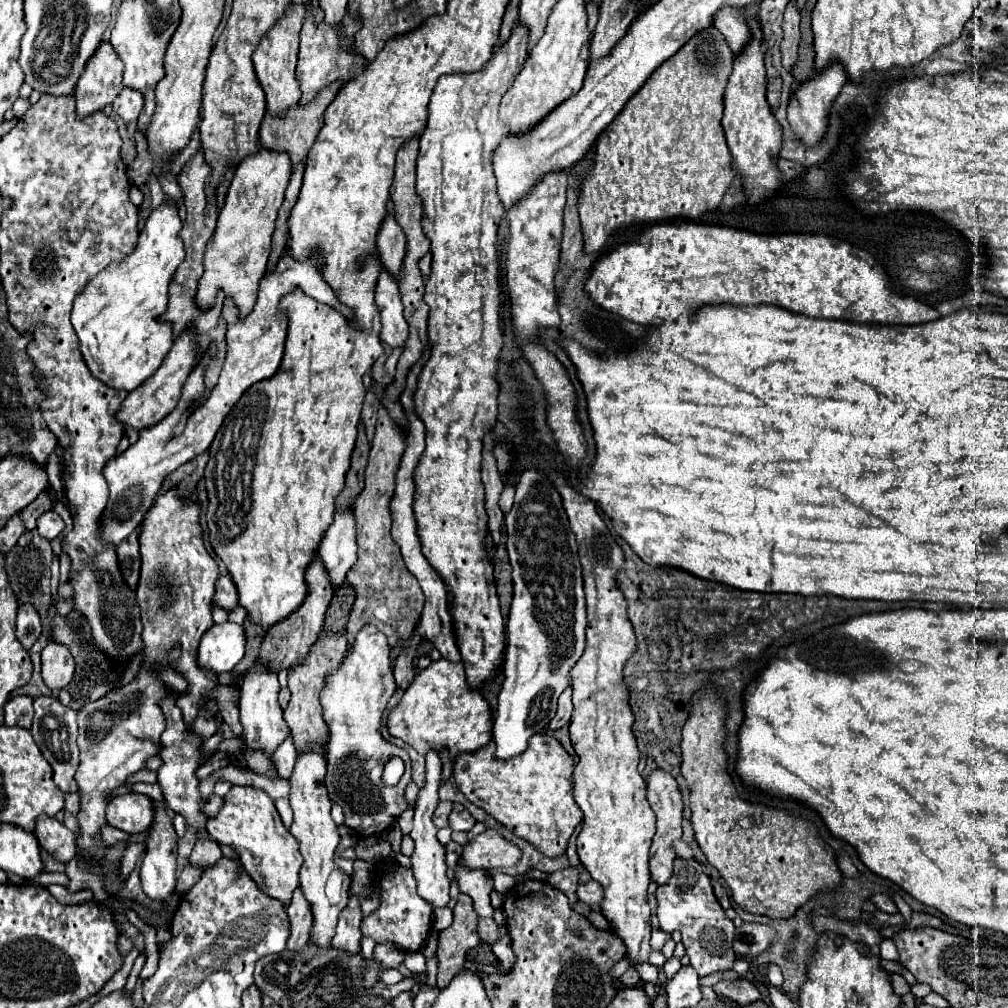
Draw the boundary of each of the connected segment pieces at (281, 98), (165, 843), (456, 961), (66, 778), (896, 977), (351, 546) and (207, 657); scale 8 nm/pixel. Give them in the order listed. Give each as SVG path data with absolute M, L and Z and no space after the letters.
M288 5L286 13L282 19L276 21L276 25L268 31L268 35L260 41L252 55L254 71L258 75L258 81L266 93L266 107L272 115L284 113L286 109L294 107L300 103L300 89L298 89L298 79L296 79L296 59L298 59L298 33L302 29L302 23L306 19L306 7L292 7Z
M156 801L156 817L152 823L150 837L146 839L146 855L142 861L142 889L144 893L158 901L166 903L176 891L176 831L172 821L166 817L164 807Z
M470 897L458 899L454 907L454 921L440 933L438 945L438 989L442 989L464 967L466 951L480 943L478 915Z
M36 697L34 699L34 721L32 721L30 733L38 749L42 751L42 755L48 759L48 763L54 769L54 783L62 791L78 791L78 787L74 787L74 781L72 781L72 775L76 773L76 767L78 767L76 711L72 711L70 707L64 707L56 697Z
M891 973L890 981L892 981L894 993L896 993L897 995L903 996L910 992L909 984L901 975L897 973Z
M344 507L334 513L334 521L324 533L324 541L318 549L334 589L344 583L348 569L356 563L356 549L356 521L352 507Z
M224 621L204 633L198 647L198 663L214 673L230 671L242 661L244 647L244 627L232 621Z

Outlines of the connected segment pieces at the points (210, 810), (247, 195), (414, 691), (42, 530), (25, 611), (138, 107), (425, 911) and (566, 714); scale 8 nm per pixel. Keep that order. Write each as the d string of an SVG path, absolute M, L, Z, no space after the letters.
M214 793L208 797L208 803L204 805L204 813L208 815L208 819L210 819L210 817L216 817L216 813L218 813L220 807L222 807L222 803L224 803L224 799L218 797L218 795L214 795Z
M260 149L252 157L246 157L230 183L226 201L218 215L218 227L210 239L204 255L204 275L198 283L196 305L206 311L214 305L216 295L222 291L224 297L232 299L240 311L240 319L248 315L254 307L258 283L266 273L266 263L270 255L270 239L274 231L276 213L282 205L284 191L290 179L290 159L278 151Z
M448 659L432 661L426 669L418 671L410 687L406 689L398 707L388 715L388 729L394 737L400 737L420 755L428 749L448 747L452 759L460 751L478 751L492 741L492 711L482 693L468 685L464 663L452 663Z
M50 509L50 511L46 511L44 515L40 515L36 529L38 529L38 533L40 533L42 537L46 537L46 539L52 541L54 537L58 537L58 535L62 533L64 521L62 521L62 517L60 517L54 509Z
M22 603L18 609L18 621L16 621L18 641L22 643L24 649L30 649L40 635L42 635L42 623L36 607L32 607L32 603Z
M124 87L120 91L120 95L116 97L116 101L112 103L114 111L122 117L122 121L128 125L132 121L138 119L140 111L142 111L142 105L144 105L144 97L140 91L134 91L134 89L128 89Z
M382 861L376 865L376 879L378 879L378 887L380 887L380 905L374 913L370 913L368 917L364 917L362 921L362 933L366 937L372 937L376 943L396 943L400 949L404 951L420 951L430 929L432 929L432 903L428 903L426 899L420 899L420 895L416 893L416 877L412 875L412 867L402 867L396 861Z
M572 687L564 689L564 693L558 699L558 711L554 715L554 719L550 721L550 729L560 729L562 725L566 725L572 717Z

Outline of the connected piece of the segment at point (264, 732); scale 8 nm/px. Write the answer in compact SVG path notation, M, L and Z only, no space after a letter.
M252 667L244 673L240 683L240 723L244 727L244 745L250 749L262 749L266 755L272 755L272 751L288 737L290 731L282 717L278 691L278 675L268 675L268 671L252 671Z

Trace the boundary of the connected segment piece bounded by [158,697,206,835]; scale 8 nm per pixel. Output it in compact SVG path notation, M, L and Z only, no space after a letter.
M168 697L160 701L162 711L166 715L166 731L162 733L160 741L164 745L164 751L160 751L160 757L164 759L164 765L158 769L158 783L162 785L166 803L176 813L182 813L186 817L188 825L194 825L200 835L206 835L206 815L200 809L200 791L198 791L198 779L194 771L200 767L200 747L202 741L196 739L190 731L186 731L182 721L182 711L176 707L174 697Z

